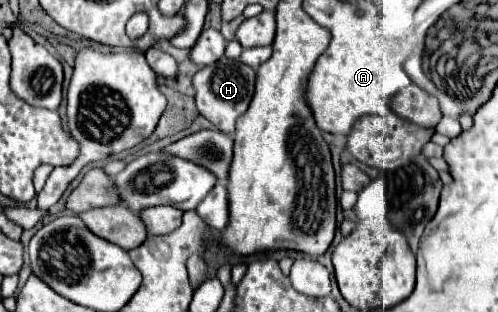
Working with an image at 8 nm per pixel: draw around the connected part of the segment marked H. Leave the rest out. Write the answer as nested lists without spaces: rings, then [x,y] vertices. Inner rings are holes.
[[[219,58],[217,62],[201,68],[193,76],[193,88],[195,88],[195,100],[197,110],[203,114],[217,130],[233,134],[235,132],[235,120],[249,108],[249,102],[253,98],[253,86],[255,86],[255,70],[251,66],[245,66],[239,60],[231,58]]]

